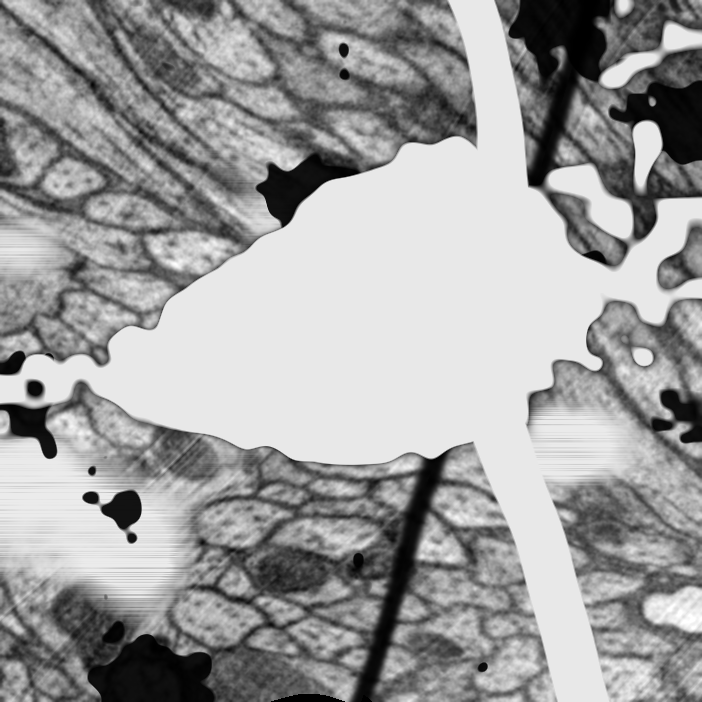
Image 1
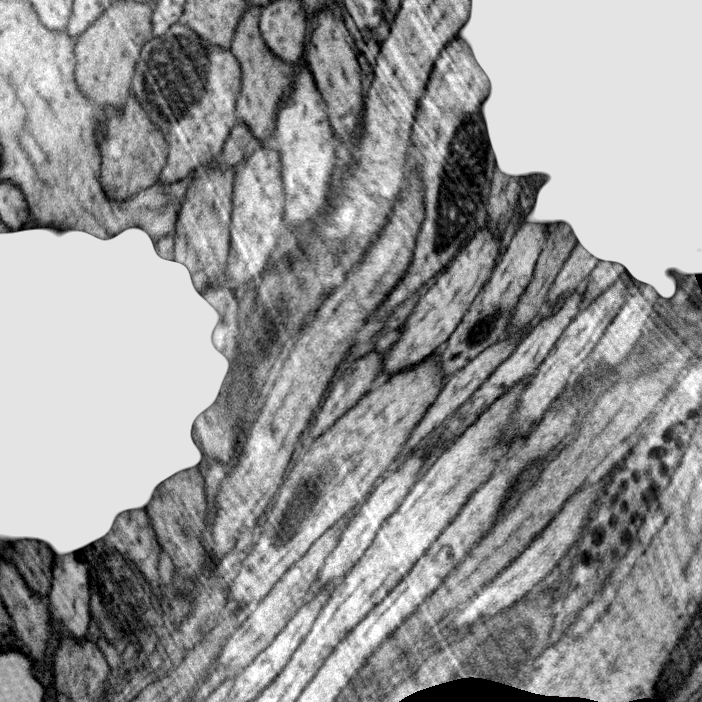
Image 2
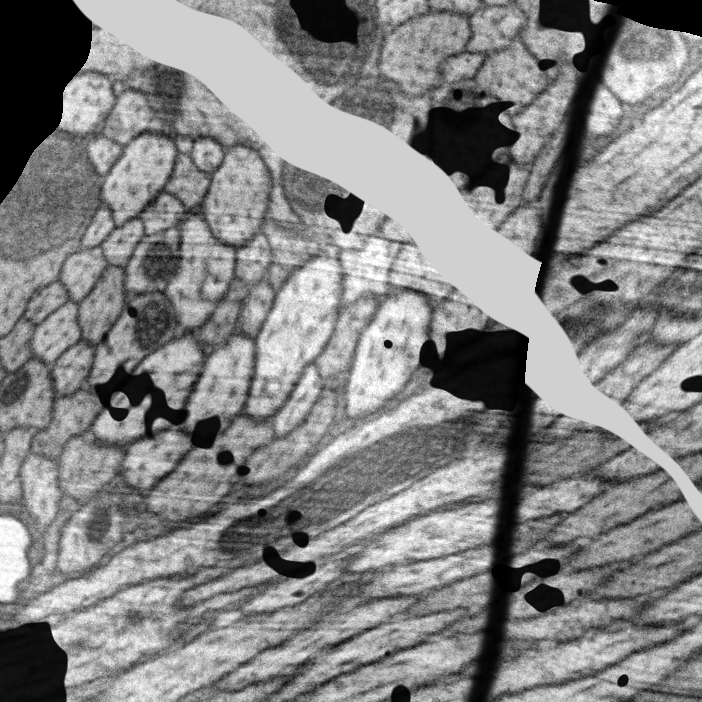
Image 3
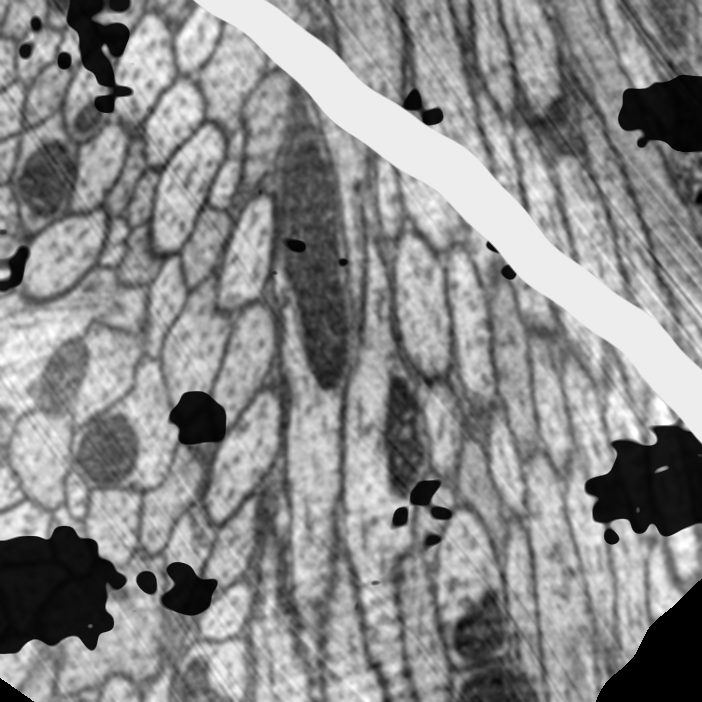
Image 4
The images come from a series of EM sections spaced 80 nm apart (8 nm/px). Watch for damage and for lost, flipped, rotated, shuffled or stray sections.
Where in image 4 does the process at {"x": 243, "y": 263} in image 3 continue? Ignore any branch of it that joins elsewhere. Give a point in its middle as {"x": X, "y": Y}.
{"x": 112, "y": 252}

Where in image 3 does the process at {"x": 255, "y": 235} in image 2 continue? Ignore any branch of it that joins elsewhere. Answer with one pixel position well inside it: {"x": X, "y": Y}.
{"x": 455, "y": 322}

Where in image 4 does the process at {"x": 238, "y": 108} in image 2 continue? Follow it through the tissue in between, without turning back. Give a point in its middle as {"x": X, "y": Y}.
{"x": 183, "y": 486}

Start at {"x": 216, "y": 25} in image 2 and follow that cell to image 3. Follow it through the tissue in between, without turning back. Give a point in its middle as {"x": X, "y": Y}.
{"x": 511, "y": 77}

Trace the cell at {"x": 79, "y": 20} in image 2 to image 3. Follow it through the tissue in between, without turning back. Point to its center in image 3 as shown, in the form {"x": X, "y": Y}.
{"x": 396, "y": 2}

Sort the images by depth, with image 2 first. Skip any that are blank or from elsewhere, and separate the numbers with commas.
2, 4, 1, 3

